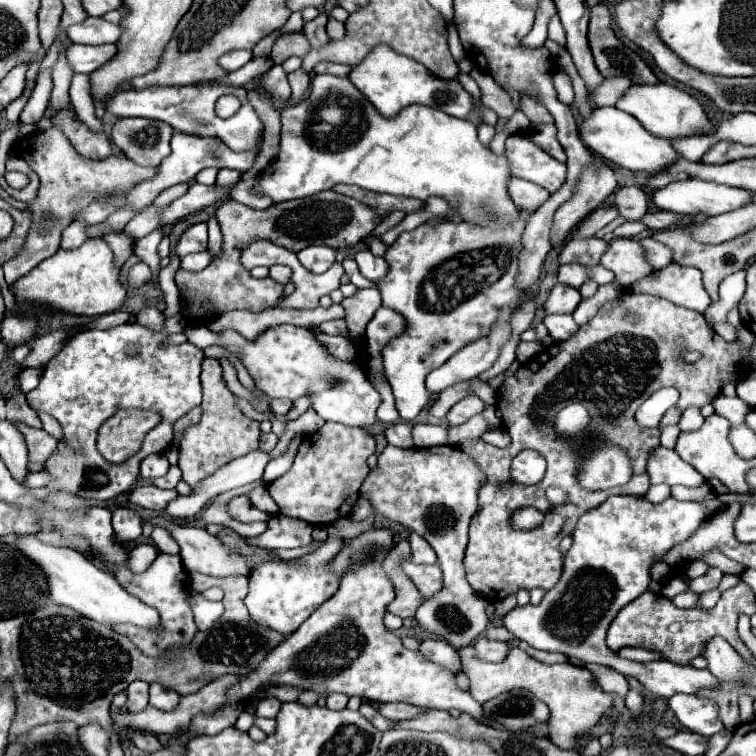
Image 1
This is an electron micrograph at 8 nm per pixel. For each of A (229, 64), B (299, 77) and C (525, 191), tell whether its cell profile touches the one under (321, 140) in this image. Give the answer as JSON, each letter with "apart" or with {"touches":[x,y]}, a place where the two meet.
{"A":"apart","B":{"touches":[307,92]},"C":{"touches":[510,196]}}

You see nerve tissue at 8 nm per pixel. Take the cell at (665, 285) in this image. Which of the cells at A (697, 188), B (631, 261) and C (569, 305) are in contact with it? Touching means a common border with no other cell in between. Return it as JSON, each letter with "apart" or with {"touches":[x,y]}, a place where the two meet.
{"A":"apart","B":{"touches":[640,279]},"C":"apart"}

